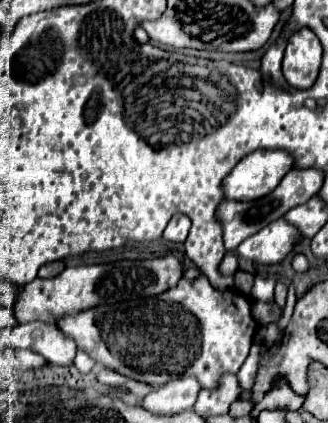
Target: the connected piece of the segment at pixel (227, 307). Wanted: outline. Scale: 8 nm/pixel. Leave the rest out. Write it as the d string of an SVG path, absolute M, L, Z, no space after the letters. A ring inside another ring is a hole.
M203 275L193 283L183 279L175 289L169 289L159 297L139 301L133 311L129 311L129 303L99 305L83 313L59 317L55 325L71 339L75 339L77 347L85 349L95 361L135 381L157 387L157 385L165 385L173 377L195 375L199 377L205 389L213 389L223 373L239 371L239 367L249 355L249 349L253 343L253 331L257 329L257 323L253 321L253 315L251 315L251 301L243 297L237 289L227 289L227 291L213 289L207 277Z

